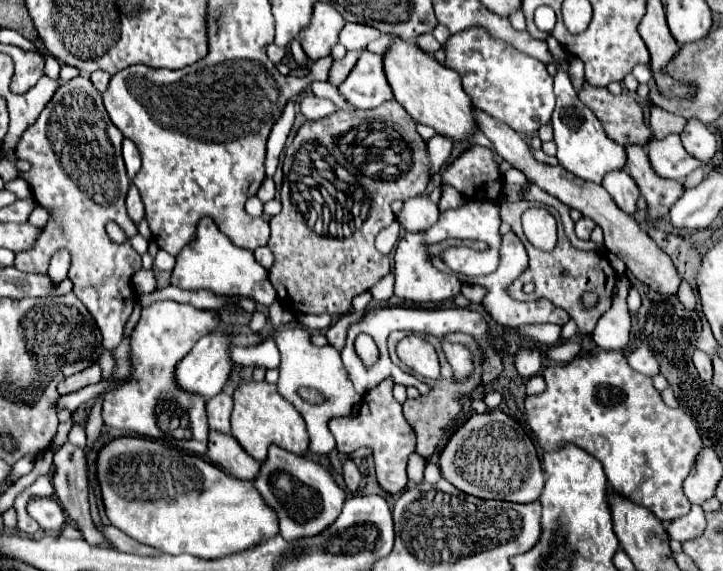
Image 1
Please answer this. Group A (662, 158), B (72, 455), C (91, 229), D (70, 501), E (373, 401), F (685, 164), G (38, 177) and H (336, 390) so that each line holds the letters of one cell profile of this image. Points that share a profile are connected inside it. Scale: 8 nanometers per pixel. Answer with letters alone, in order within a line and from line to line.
A F
B D
C G
E
H

